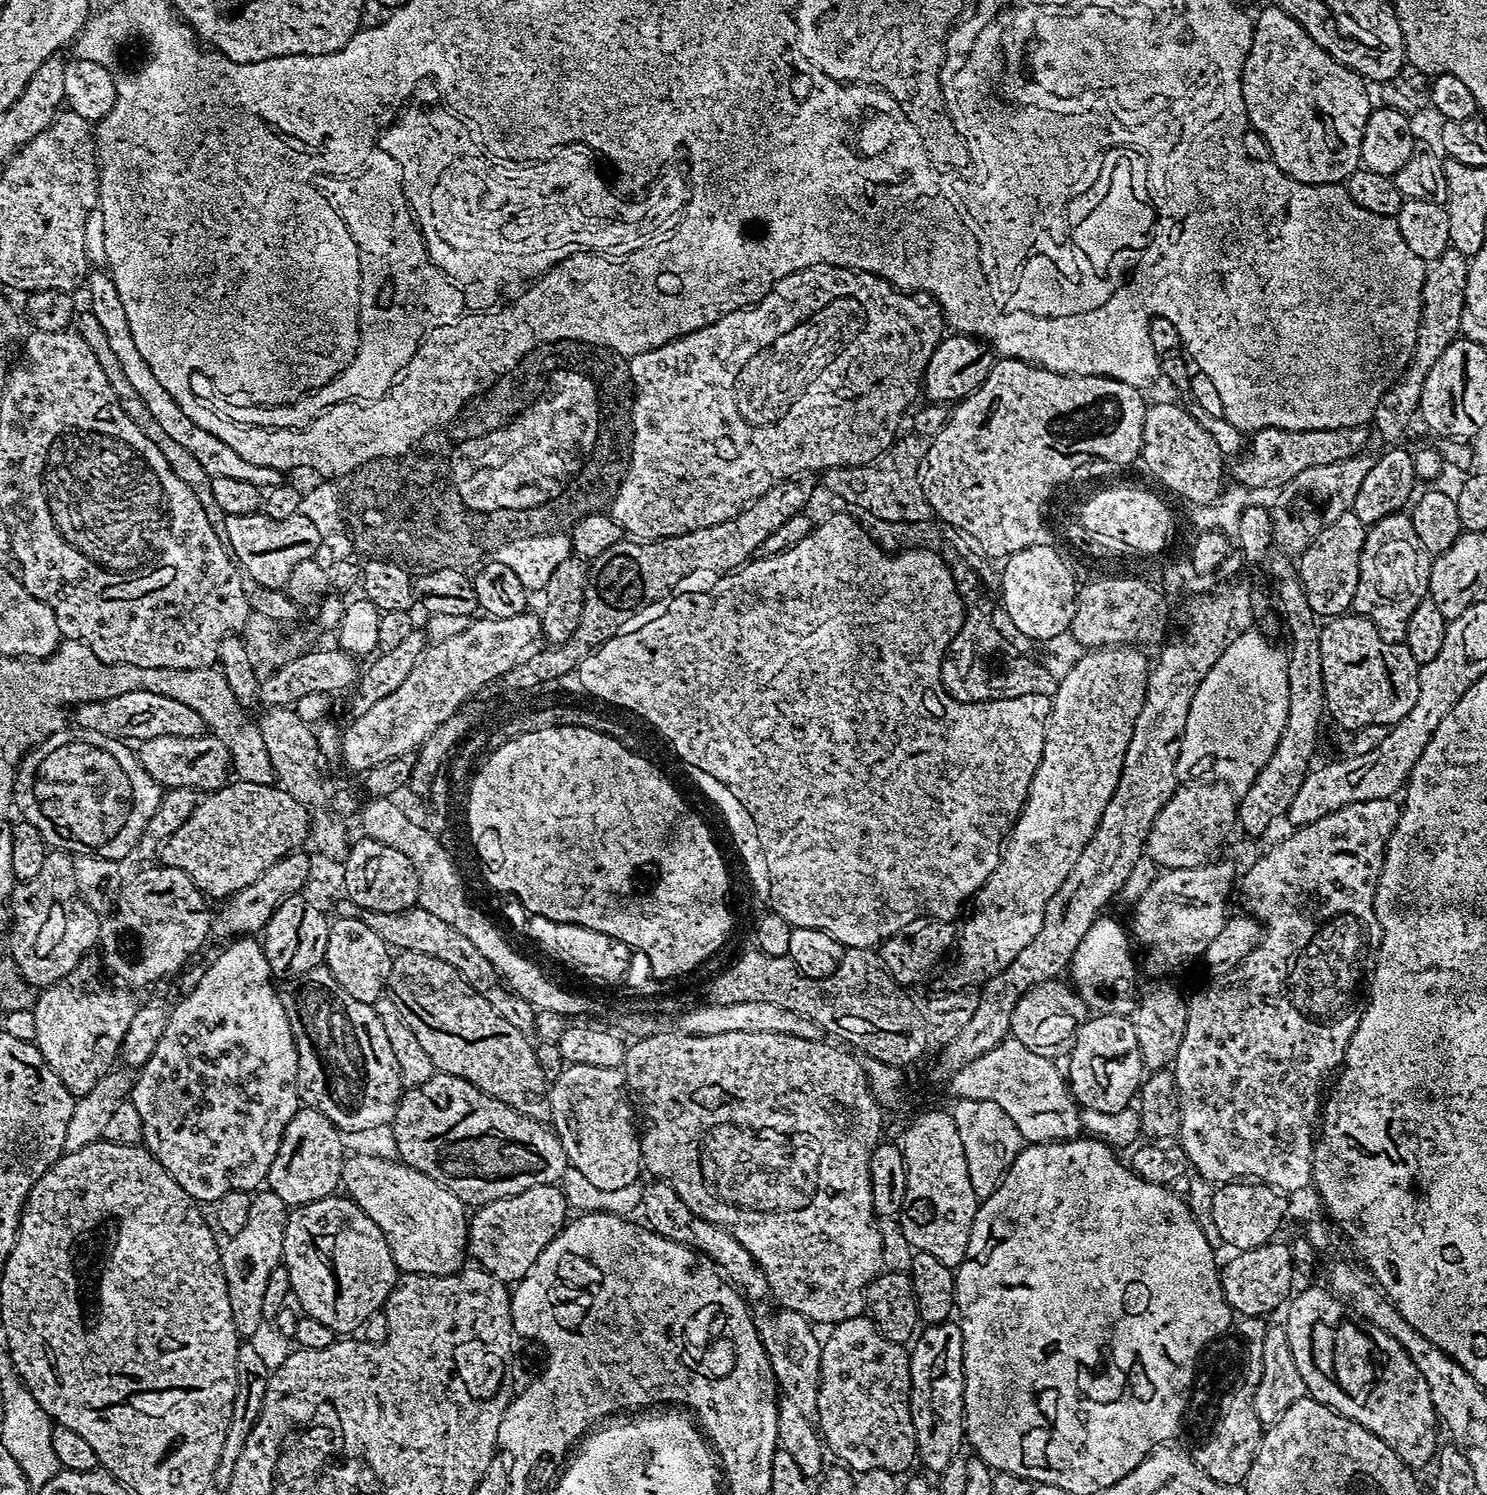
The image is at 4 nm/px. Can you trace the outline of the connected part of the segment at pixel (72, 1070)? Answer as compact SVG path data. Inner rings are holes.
M72 971L58 982L39 989L32 1008L36 1049L73 1098L94 1090L94 1082L112 1071L120 1055L120 1043L132 1021L130 1008L114 993L96 992L95 982L83 980L79 974L79 971Z

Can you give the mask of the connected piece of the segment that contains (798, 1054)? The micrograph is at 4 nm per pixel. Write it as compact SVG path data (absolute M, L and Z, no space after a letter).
M658 1030L652 1036L641 1036L633 1039L631 1043L624 1049L624 1066L622 1071L629 1093L636 1100L637 1098L640 1099L641 1108L639 1106L638 1112L641 1117L644 1115L644 1122L642 1118L640 1146L643 1156L643 1167L646 1169L647 1174L649 1172L649 1177L665 1180L676 1191L678 1198L682 1198L682 1202L686 1202L686 1206L690 1206L690 1210L694 1210L694 1214L706 1218L706 1222L714 1222L718 1226L722 1226L730 1234L734 1234L734 1238L738 1238L738 1242L742 1242L742 1246L746 1246L746 1250L750 1250L750 1254L756 1259L758 1266L762 1266L762 1270L766 1274L766 1282L770 1282L772 1298L779 1307L794 1310L798 1314L807 1316L813 1322L821 1320L822 1323L828 1324L827 1326L841 1324L846 1318L865 1315L864 1291L870 1286L870 1282L874 1277L880 1275L884 1267L884 1263L882 1262L882 1234L880 1233L880 1225L876 1211L874 1210L872 1191L870 1190L870 1158L877 1144L881 1143L880 1127L884 1124L884 1116L880 1113L883 1112L881 1105L877 1104L876 1100L872 1097L868 1079L864 1073L863 1063L859 1059L856 1061L855 1058L857 1059L857 1057L847 1047L839 1046L840 1048L835 1048L834 1045L828 1044L829 1041L827 1039L811 1040L810 1038L798 1038L790 1034L758 1034L757 1032L746 1034L745 1031L738 1030L737 1032L706 1034L705 1036L685 1036L684 1033L675 1030L669 1030L669 1032Z

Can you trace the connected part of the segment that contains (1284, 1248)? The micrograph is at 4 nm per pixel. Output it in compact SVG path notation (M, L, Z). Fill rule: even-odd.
M1269 1242L1245 1252L1237 1251L1233 1255L1236 1257L1228 1265L1223 1265L1220 1285L1226 1302L1232 1306L1233 1313L1244 1318L1260 1318L1268 1314L1264 1312L1274 1311L1280 1303L1283 1305L1289 1299L1293 1291L1292 1276L1294 1277L1292 1250L1287 1243L1276 1243Z

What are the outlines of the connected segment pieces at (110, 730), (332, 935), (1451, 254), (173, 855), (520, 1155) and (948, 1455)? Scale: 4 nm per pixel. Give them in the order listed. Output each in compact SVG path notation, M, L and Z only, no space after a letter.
M130 690L130 694L118 694L114 698L77 704L74 712L75 727L94 730L94 734L106 734L106 738L125 742L143 742L167 736L194 738L205 735L206 732L202 714L198 714L198 710L190 710L190 706L184 705L183 702L150 690Z
M359 915L340 916L329 923L324 964L330 974L334 974L338 986L350 994L350 998L375 1005L377 998L385 995L393 959L393 949L382 942L382 938L378 938L378 934L374 934L374 930L370 930L370 926L366 926Z
M1451 247L1436 260L1427 265L1424 274L1424 285L1420 295L1420 321L1416 327L1416 339L1411 345L1412 358L1404 368L1400 378L1384 393L1377 397L1373 412L1372 426L1379 436L1396 442L1409 426L1419 409L1421 386L1425 384L1430 366L1442 358L1446 346L1450 346L1461 335L1460 323L1464 309L1464 291L1468 277L1469 257Z
M236 778L217 792L205 795L197 803L192 816L186 818L186 822L178 826L178 830L174 830L174 834L170 834L170 838L166 838L160 845L159 863L165 868L182 870L192 877L192 881L200 887L205 897L227 898L250 886L250 882L254 882L263 872L270 870L274 862L299 849L300 843L304 844L309 839L309 825L310 808L302 802L295 801L281 786L275 783L259 785Z
M437 1074L430 1082L407 1089L396 1103L390 1131L396 1143L395 1155L414 1170L434 1178L434 1182L453 1192L465 1206L510 1198L522 1194L522 1190L530 1190L530 1186L556 1184L570 1166L563 1142L547 1123L518 1114L518 1110L506 1106L506 1102L498 1102L498 1098L487 1096L483 1090L457 1076Z
M955 1319L929 1324L915 1337L910 1362L910 1414L916 1435L916 1455L929 1473L944 1473L966 1444L964 1431L964 1339Z

